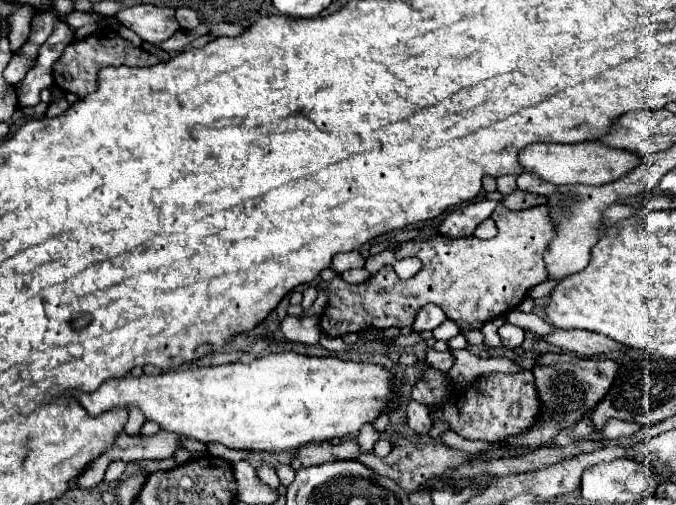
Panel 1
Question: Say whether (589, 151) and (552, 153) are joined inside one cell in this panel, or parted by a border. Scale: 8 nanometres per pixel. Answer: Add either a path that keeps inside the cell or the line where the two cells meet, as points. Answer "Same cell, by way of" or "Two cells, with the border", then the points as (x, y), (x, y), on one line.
Same cell, by way of (568, 159)

